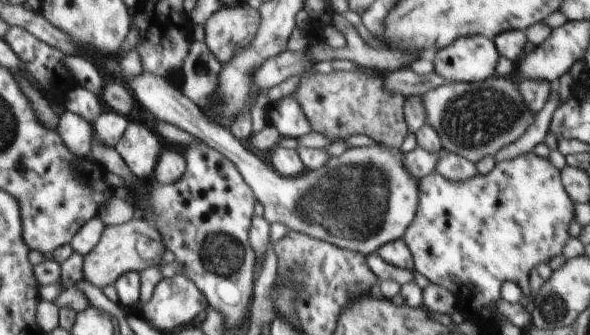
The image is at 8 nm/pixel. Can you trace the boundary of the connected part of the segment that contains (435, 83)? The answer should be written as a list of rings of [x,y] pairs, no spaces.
[[[405,66],[389,73],[389,77],[385,79],[385,89],[389,93],[401,93],[407,99],[411,96],[427,93],[432,88],[440,87],[445,83],[447,81],[437,73],[420,75]]]

